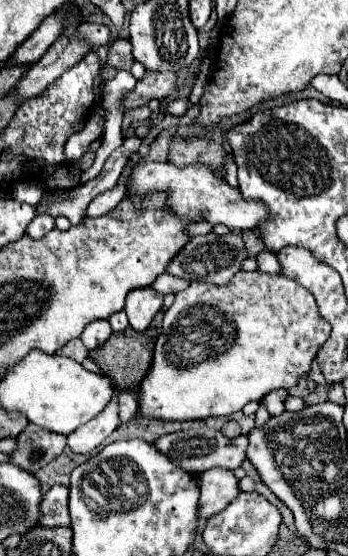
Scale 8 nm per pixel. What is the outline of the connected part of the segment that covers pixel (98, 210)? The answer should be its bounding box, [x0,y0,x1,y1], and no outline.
[88,186,122,218]

